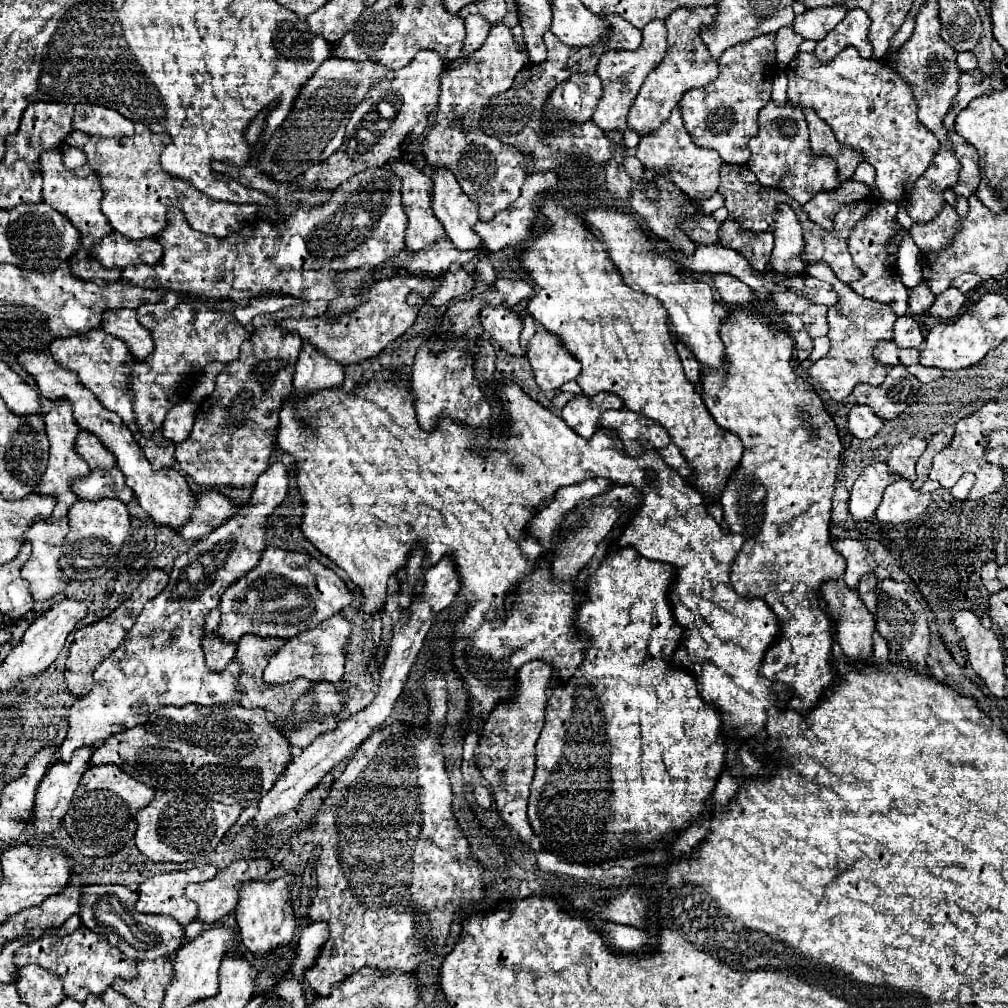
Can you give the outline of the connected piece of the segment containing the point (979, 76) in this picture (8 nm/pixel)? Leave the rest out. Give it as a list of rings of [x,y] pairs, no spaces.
[[[971,70],[971,72],[967,72],[967,74],[961,74],[961,78],[959,78],[957,84],[959,84],[959,92],[957,92],[957,96],[953,98],[953,106],[951,106],[951,110],[947,112],[945,122],[943,122],[947,128],[953,128],[957,114],[959,114],[963,108],[967,108],[973,98],[977,98],[977,96],[987,94],[987,92],[993,90],[991,84],[989,84],[989,76],[983,74],[981,70]]]

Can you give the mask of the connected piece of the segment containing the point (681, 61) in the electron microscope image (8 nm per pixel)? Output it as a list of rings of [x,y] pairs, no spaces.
[[[683,6],[683,10],[675,10],[675,14],[671,14],[665,20],[669,32],[667,56],[657,66],[657,72],[651,72],[647,76],[643,88],[639,90],[627,118],[629,128],[637,130],[639,134],[653,132],[667,120],[667,116],[679,104],[679,100],[687,90],[703,88],[719,76],[719,62],[711,58],[707,46],[703,46],[699,38],[699,30],[703,30],[703,26],[711,26],[713,18],[715,18],[715,6],[707,6],[703,10],[687,10],[687,6]]]

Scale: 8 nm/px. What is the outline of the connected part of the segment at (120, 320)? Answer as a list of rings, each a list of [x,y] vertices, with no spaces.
[[[107,310],[107,314],[103,314],[101,328],[111,336],[121,338],[135,358],[147,358],[147,354],[153,352],[151,332],[137,322],[135,310]]]

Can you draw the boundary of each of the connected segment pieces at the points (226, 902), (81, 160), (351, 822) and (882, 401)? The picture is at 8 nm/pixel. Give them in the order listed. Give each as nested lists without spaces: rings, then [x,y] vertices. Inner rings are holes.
[[[241,858],[229,864],[231,868],[221,870],[213,880],[201,884],[189,884],[187,896],[199,906],[201,922],[217,922],[235,910],[239,886],[243,882],[255,880],[271,870],[271,860],[267,858]]]
[[[67,148],[63,152],[63,164],[65,166],[83,166],[83,164],[87,164],[87,158],[85,158],[85,154],[81,150]]]
[[[429,670],[425,676],[423,676],[423,682],[425,686],[425,692],[429,696],[429,726],[425,730],[409,730],[407,726],[403,724],[393,724],[393,726],[387,726],[385,730],[369,736],[359,748],[357,748],[357,754],[353,754],[353,758],[349,760],[345,772],[333,782],[333,788],[329,792],[329,798],[325,798],[319,814],[313,818],[311,822],[311,828],[309,828],[309,836],[307,832],[303,832],[305,836],[299,836],[301,844],[315,844],[319,846],[319,858],[317,858],[317,864],[315,864],[315,874],[317,874],[317,892],[315,892],[315,898],[313,898],[313,904],[309,906],[309,918],[313,922],[323,921],[329,922],[331,926],[331,936],[329,940],[325,942],[315,966],[311,970],[307,970],[305,978],[307,982],[311,984],[311,988],[319,994],[319,996],[327,996],[331,992],[331,988],[335,984],[339,984],[341,980],[345,980],[347,976],[359,972],[359,968],[363,966],[371,966],[371,968],[379,968],[379,970],[387,970],[387,968],[397,968],[397,970],[403,970],[403,972],[415,972],[421,964],[421,960],[425,958],[425,954],[431,954],[435,948],[441,948],[445,946],[445,938],[449,934],[449,924],[453,920],[453,916],[457,914],[457,906],[449,908],[449,904],[463,904],[463,906],[469,906],[473,904],[475,900],[467,900],[467,898],[483,898],[483,866],[473,858],[471,854],[471,848],[467,844],[467,838],[465,834],[459,830],[457,826],[457,820],[453,816],[453,806],[451,806],[451,786],[449,786],[449,778],[447,778],[447,772],[445,772],[445,764],[443,764],[443,746],[439,744],[439,732],[441,732],[441,722],[445,718],[445,712],[447,712],[447,680],[443,678],[441,672],[437,670]]]
[[[893,366],[881,386],[871,384],[857,384],[853,390],[853,398],[857,404],[867,404],[879,414],[883,420],[893,420],[903,414],[913,398],[913,388],[921,382],[907,372],[905,366]],[[911,380],[911,386],[909,386]]]

